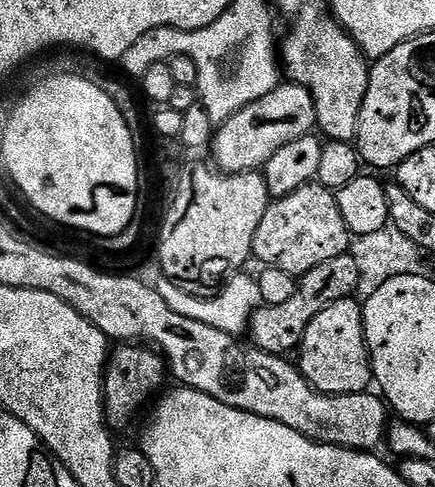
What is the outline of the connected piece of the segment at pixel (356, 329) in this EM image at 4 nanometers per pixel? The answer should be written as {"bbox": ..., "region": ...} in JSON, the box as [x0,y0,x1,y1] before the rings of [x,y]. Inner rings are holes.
{"bbox":[298,298,373,395],"region":[[[355,298],[334,301],[334,305],[326,305],[304,334],[304,340],[298,348],[298,366],[301,373],[310,381],[315,391],[321,391],[324,395],[349,395],[350,393],[362,393],[373,386],[372,361],[368,357],[368,342],[364,336],[364,309]]]}

